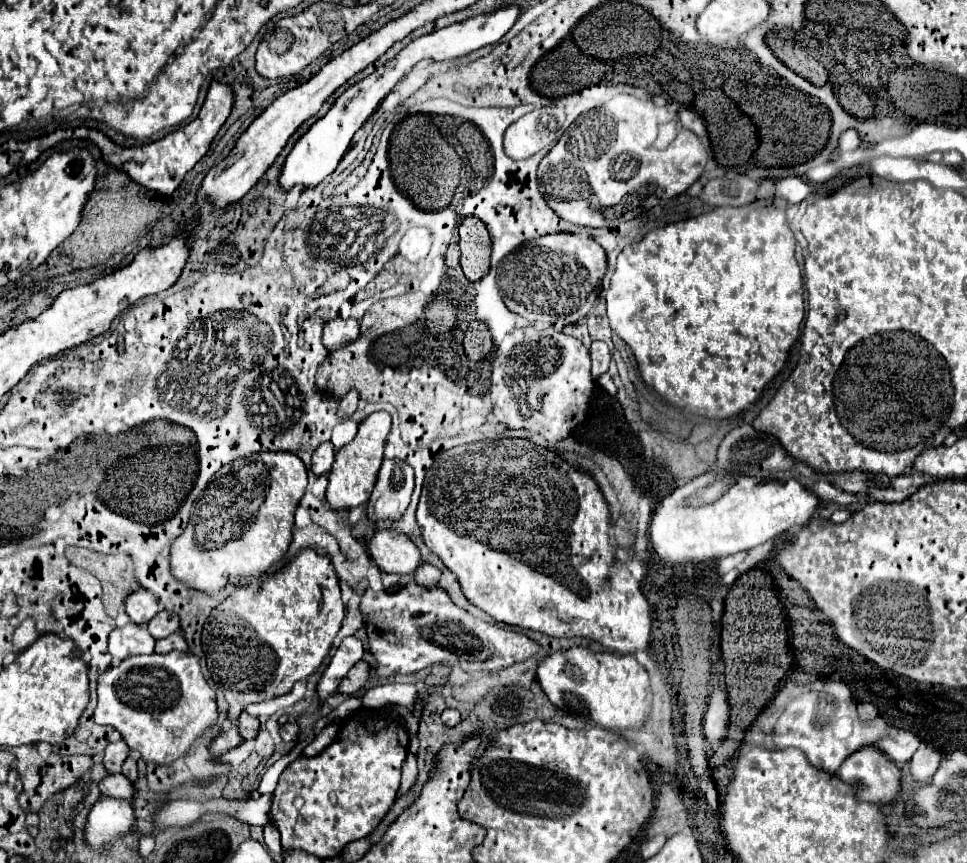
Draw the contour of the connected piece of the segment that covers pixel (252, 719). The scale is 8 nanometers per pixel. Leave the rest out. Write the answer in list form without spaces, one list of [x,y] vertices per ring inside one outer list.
[[[242,712],[238,716],[238,728],[240,728],[240,736],[244,740],[250,740],[250,738],[256,738],[258,730],[260,730],[260,722],[256,716],[250,716],[248,712]]]

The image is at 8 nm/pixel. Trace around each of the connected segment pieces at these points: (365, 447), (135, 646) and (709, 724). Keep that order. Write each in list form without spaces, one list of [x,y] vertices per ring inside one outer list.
[[[372,412],[366,420],[360,422],[356,438],[336,452],[332,470],[328,474],[330,484],[326,490],[326,500],[334,510],[348,510],[348,508],[362,506],[368,502],[376,476],[378,476],[378,470],[382,466],[382,452],[384,452],[388,432],[390,432],[390,414]]]
[[[126,624],[122,628],[116,628],[110,634],[108,646],[110,646],[110,654],[114,658],[114,664],[122,662],[124,658],[130,656],[138,656],[138,654],[152,654],[154,652],[154,638],[148,632],[146,626],[140,624]]]
[[[716,688],[704,714],[704,732],[708,742],[720,742],[726,736],[726,728],[728,728],[728,702],[724,702],[724,692]]]

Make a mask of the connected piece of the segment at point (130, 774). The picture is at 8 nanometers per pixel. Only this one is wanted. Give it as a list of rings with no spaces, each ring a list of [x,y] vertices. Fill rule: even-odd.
[[[128,756],[122,764],[122,774],[134,784],[138,780],[138,770],[136,770],[136,760],[132,756]]]

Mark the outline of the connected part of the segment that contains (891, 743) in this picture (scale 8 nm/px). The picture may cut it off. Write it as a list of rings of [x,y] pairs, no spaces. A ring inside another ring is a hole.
[[[890,730],[888,734],[884,734],[880,740],[874,742],[874,746],[886,754],[894,764],[904,764],[908,762],[914,752],[918,750],[920,746],[920,738],[908,730]]]

